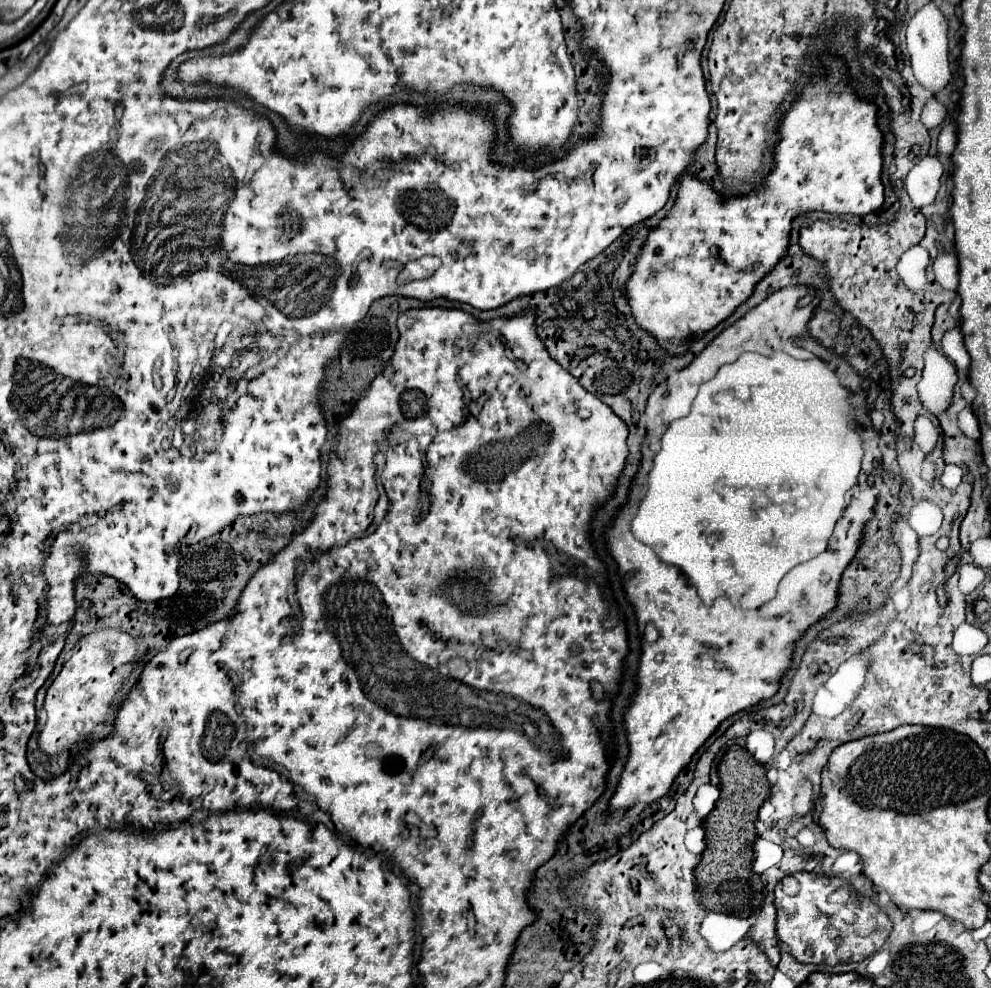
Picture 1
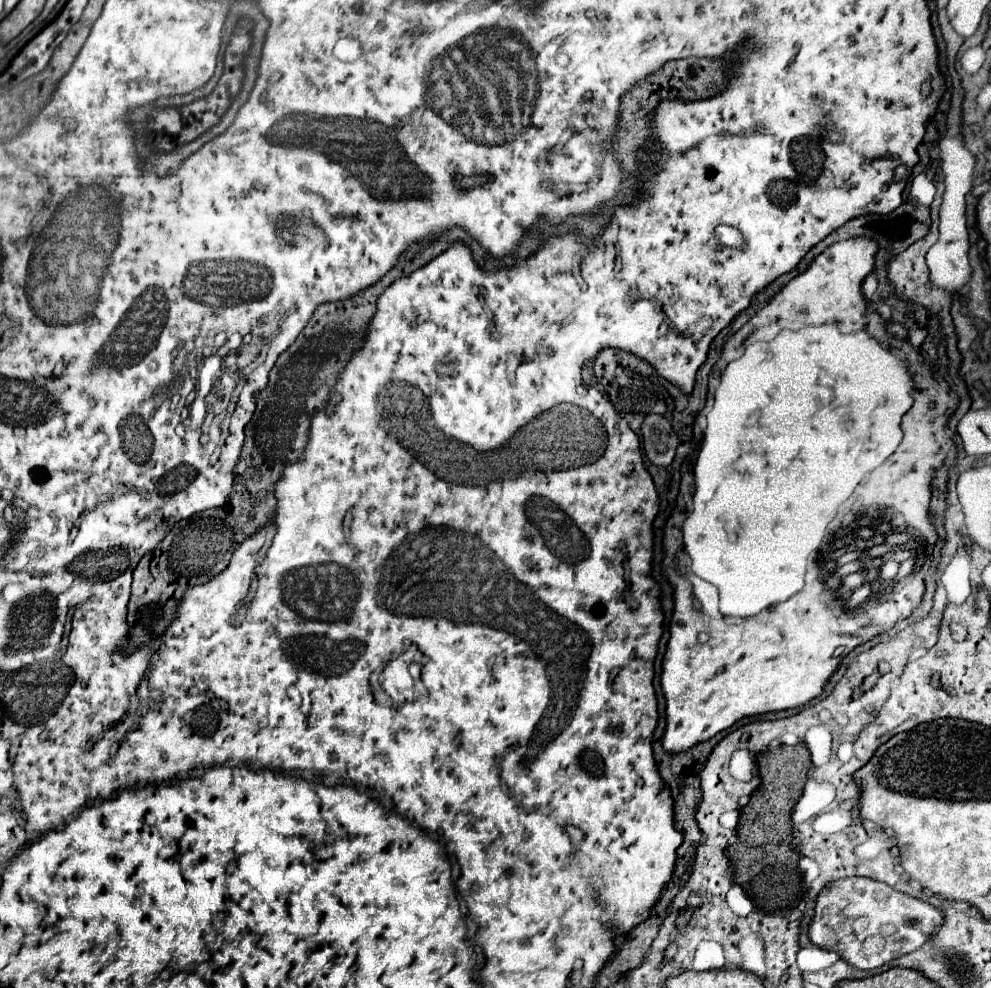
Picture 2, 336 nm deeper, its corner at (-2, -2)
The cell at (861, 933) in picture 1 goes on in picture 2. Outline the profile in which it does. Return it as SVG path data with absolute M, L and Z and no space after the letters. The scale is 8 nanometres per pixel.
M854 876L836 880L820 892L810 926L810 940L824 950L838 952L860 970L872 970L918 950L942 924L944 912L940 908L898 892L884 882Z

